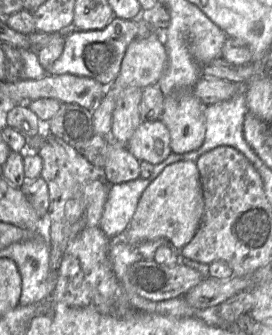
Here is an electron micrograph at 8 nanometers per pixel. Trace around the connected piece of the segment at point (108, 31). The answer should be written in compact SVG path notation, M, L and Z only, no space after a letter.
M114 17L101 30L78 31L74 28L67 30L64 37L64 49L61 56L48 68L46 74L73 74L89 77L108 87L117 77L125 52L129 44L139 38L150 35L154 29L143 17L124 20Z

